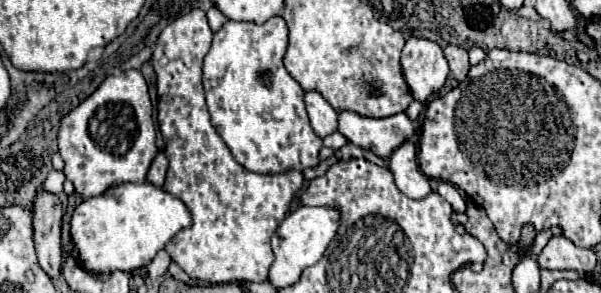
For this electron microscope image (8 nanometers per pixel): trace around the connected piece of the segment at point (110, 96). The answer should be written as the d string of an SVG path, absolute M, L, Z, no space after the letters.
M125 70L121 76L107 76L99 88L87 96L77 108L65 114L59 122L57 144L59 154L65 162L65 176L75 184L75 192L83 198L103 194L109 186L117 182L145 182L147 170L157 154L155 146L155 126L153 126L153 106L149 100L149 90L143 74L139 70Z

